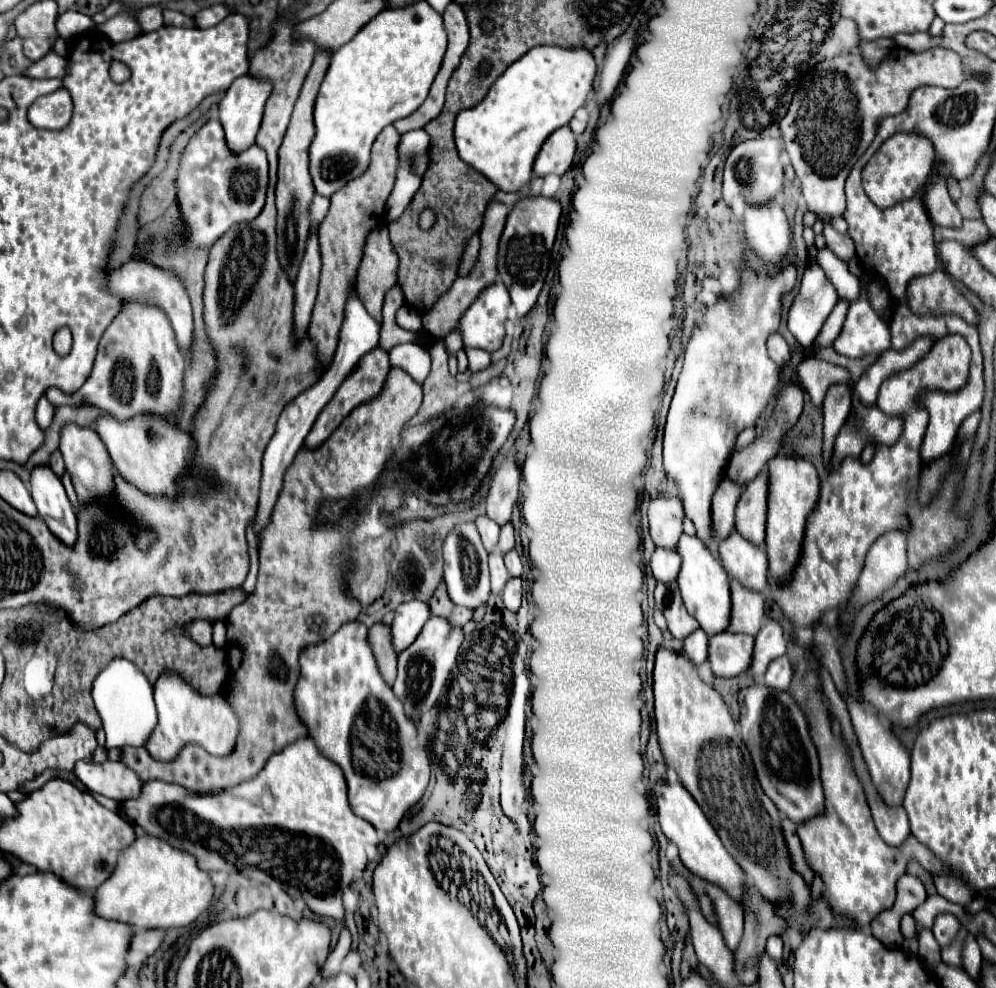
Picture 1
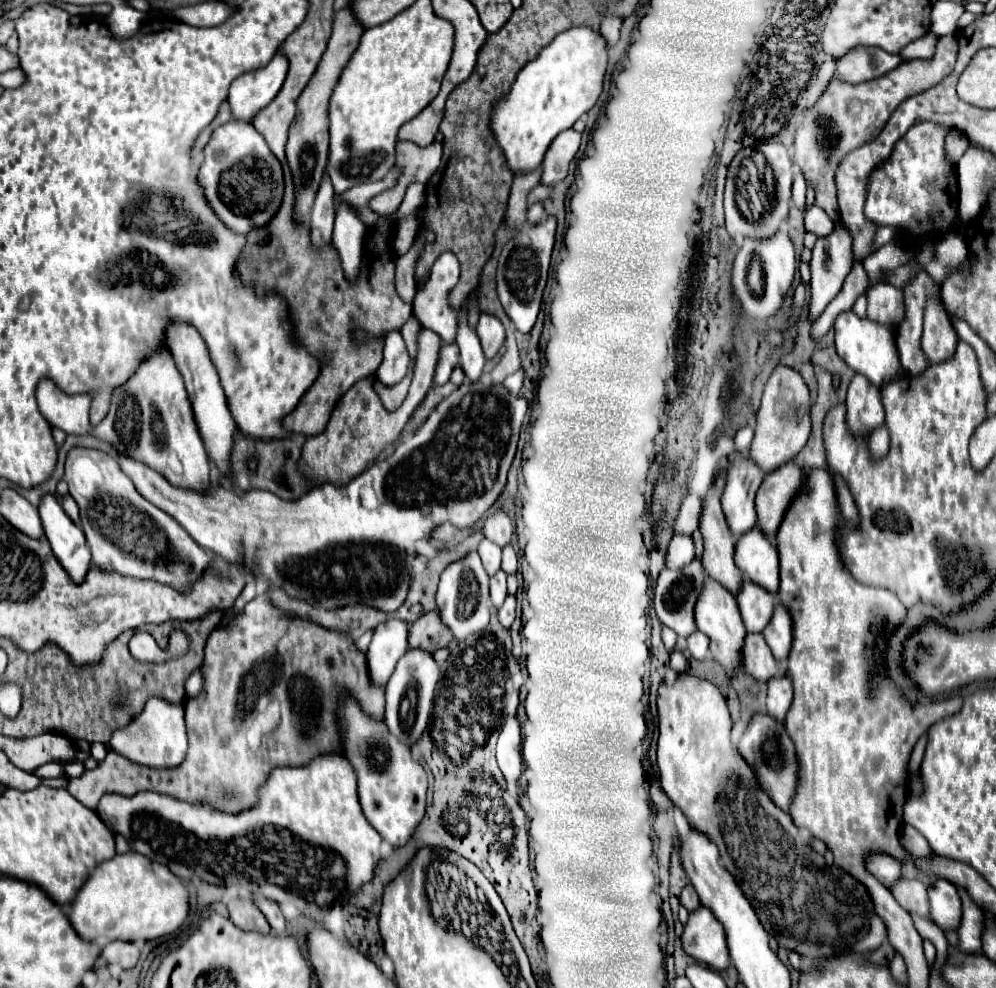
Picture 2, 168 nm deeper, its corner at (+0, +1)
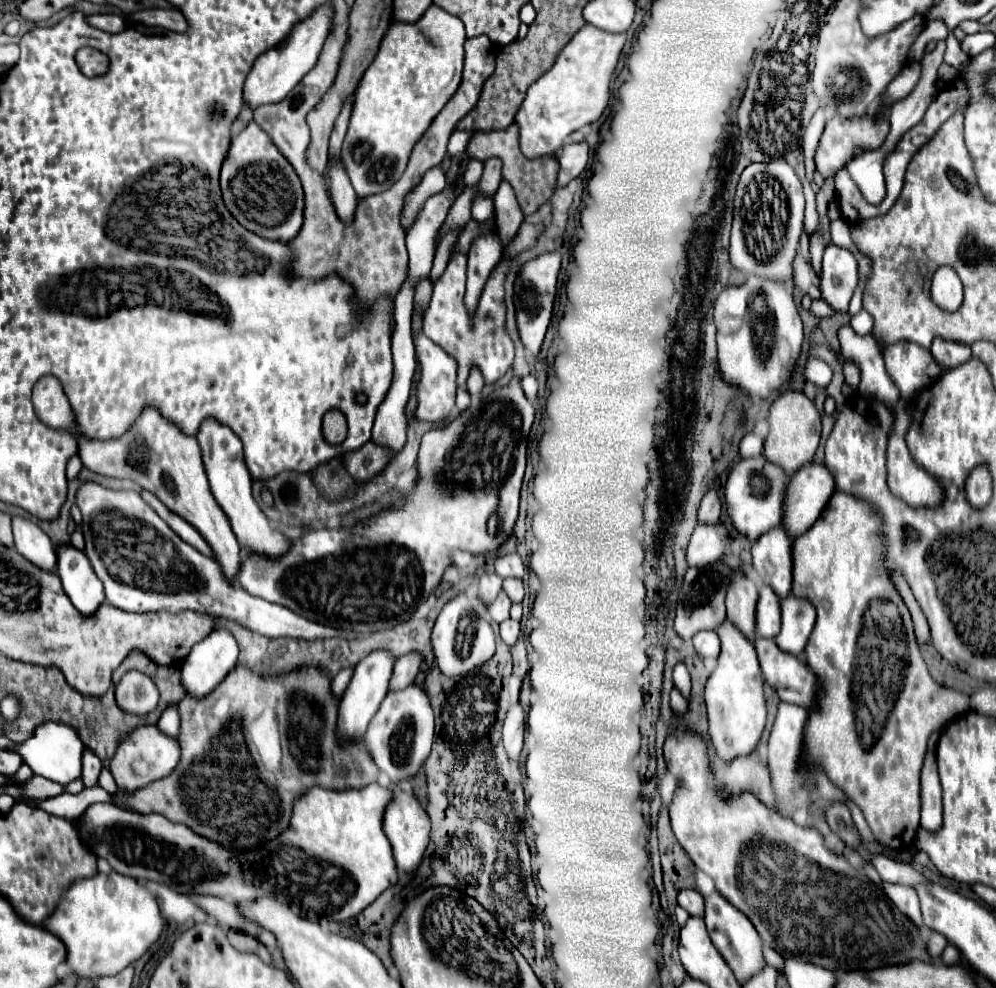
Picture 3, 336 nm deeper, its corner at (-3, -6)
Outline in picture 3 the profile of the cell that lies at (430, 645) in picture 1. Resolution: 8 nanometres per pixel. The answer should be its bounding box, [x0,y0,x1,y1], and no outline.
[365,683,435,781]

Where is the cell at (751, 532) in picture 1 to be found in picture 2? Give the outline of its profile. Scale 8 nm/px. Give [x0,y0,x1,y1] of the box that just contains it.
[756,462,804,540]

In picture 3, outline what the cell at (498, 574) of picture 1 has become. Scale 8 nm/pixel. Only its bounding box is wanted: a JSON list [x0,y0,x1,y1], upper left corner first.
[489,591,511,623]

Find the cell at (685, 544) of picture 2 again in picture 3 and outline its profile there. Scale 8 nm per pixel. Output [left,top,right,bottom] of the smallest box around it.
[687,525,727,567]

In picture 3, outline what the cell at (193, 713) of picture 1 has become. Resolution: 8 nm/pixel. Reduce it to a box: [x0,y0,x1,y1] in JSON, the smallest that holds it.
[109,725,181,791]

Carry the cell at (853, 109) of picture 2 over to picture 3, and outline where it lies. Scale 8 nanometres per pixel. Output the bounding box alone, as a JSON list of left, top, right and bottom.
[815,113,889,179]

